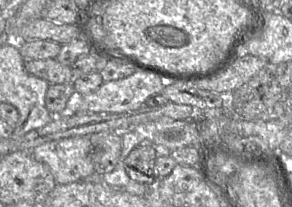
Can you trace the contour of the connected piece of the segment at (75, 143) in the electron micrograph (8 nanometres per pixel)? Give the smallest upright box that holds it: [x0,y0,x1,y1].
[31,136,94,184]

